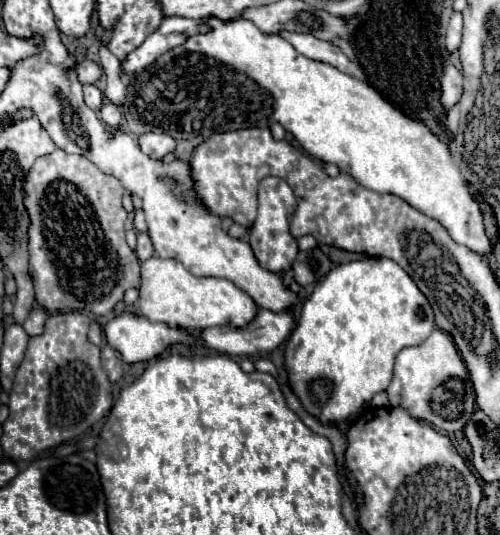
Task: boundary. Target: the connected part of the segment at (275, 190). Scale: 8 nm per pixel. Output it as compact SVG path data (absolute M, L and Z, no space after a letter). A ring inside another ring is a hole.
M266 177L260 181L258 217L256 217L254 225L250 227L248 241L250 241L250 247L254 251L256 261L272 273L286 271L292 265L292 261L296 259L298 245L296 245L296 239L290 235L290 229L288 229L288 217L294 213L294 209L296 209L296 197L294 197L292 187L284 179Z

